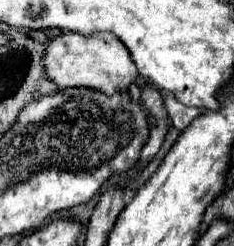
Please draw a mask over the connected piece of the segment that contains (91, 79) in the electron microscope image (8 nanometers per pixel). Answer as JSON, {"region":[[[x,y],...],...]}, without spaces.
{"region":[[[64,32],[50,40],[42,62],[48,78],[54,80],[58,88],[92,88],[104,92],[106,96],[112,96],[116,92],[128,92],[138,78],[138,70],[128,48],[114,34],[106,32],[98,36]]]}

